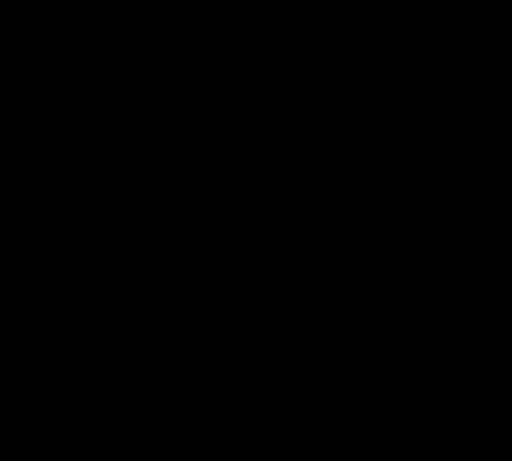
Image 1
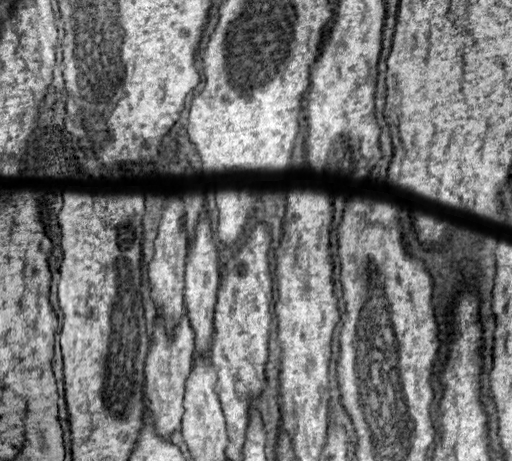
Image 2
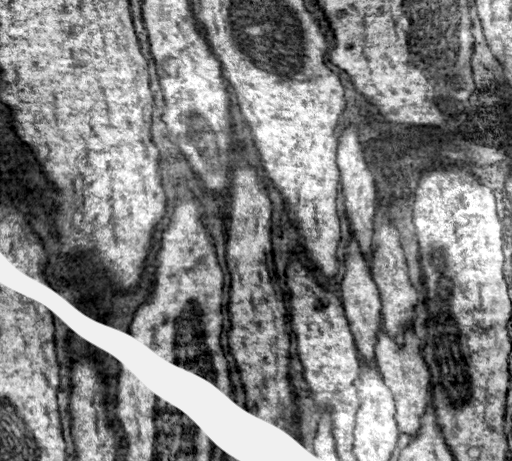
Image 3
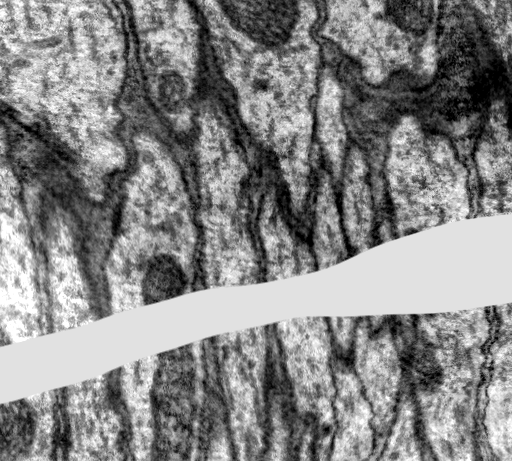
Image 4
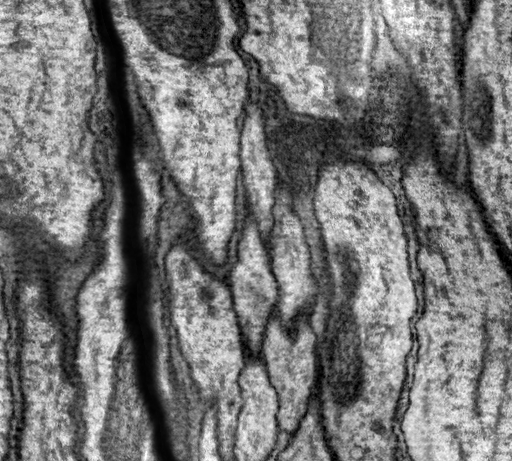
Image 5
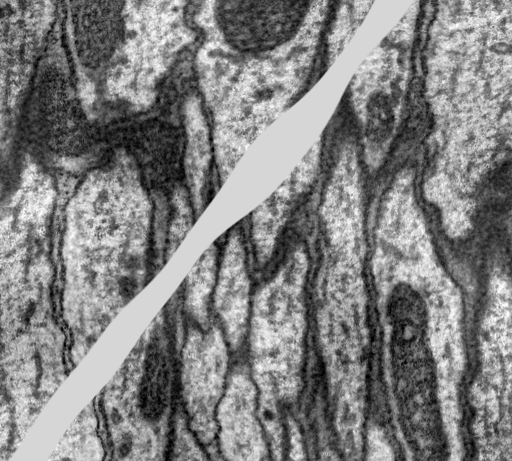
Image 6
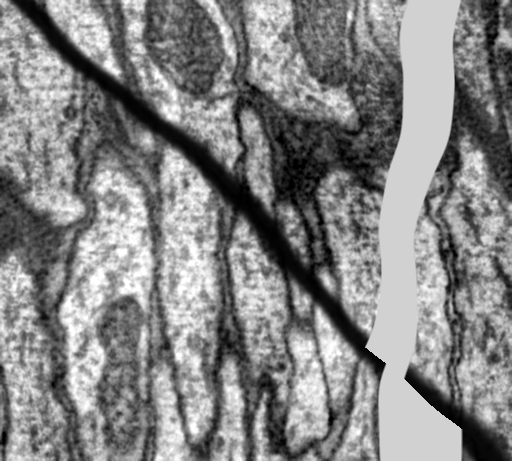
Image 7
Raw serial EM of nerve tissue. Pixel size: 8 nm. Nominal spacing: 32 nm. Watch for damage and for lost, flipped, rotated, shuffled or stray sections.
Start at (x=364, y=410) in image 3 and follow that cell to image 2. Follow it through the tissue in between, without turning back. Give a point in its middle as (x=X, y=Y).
(x=202, y=426)

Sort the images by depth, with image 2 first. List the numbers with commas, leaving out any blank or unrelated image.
2, 3, 5, 6, 4, 7

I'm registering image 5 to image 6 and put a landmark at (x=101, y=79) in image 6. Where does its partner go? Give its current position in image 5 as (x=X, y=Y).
(x=339, y=79)

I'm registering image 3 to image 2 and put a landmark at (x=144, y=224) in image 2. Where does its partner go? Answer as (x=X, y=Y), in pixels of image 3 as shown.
(x=416, y=247)

